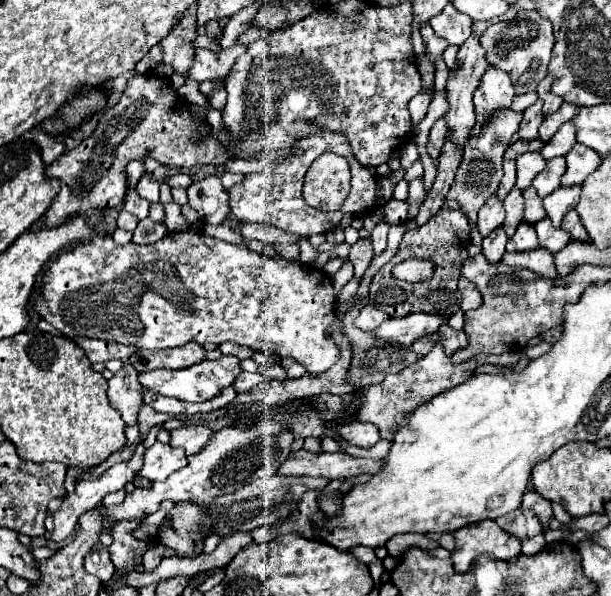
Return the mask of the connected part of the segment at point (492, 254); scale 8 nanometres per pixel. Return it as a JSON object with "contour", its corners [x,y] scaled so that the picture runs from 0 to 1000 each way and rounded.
{"contour":[[[820,381],[810,391],[804,391],[800,398],[794,398],[791,401],[791,428],[797,431],[797,438],[804,438],[804,441],[820,438],[823,424],[827,424],[827,408],[830,408],[830,394]]]}

